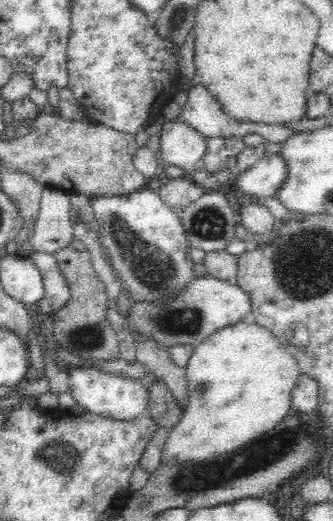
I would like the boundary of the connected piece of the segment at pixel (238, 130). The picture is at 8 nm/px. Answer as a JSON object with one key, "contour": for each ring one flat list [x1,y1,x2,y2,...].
{"contour":[[196,82,188,90,188,100,182,108,180,120,191,126,194,130,197,130,205,138,237,138,243,140,249,134,257,134,266,143,283,143,293,134,296,134,296,132,283,125,269,125,236,120,223,111,221,104,209,93,208,88,200,82]]}

